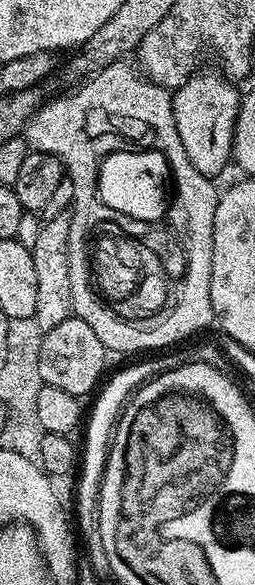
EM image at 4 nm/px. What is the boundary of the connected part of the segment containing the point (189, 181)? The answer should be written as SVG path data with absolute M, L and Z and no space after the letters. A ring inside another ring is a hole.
M126 61L114 62L114 64L109 68L105 68L105 72L95 74L91 79L82 83L82 85L76 89L79 90L76 94L63 94L60 98L53 99L52 102L51 99L44 101L43 105L40 106L39 111L37 111L37 113L31 117L30 122L27 123L25 131L28 147L30 147L31 150L40 150L41 152L52 154L53 156L60 158L65 167L66 177L71 178L73 182L73 196L75 200L72 202L69 209L71 216L71 227L69 228L69 286L72 289L72 315L83 320L85 324L89 324L93 332L96 333L97 340L101 340L101 344L105 344L108 351L115 352L115 350L120 350L123 354L131 354L134 350L147 350L143 352L159 352L164 348L174 347L171 346L174 342L183 342L190 336L190 334L195 334L198 330L205 329L209 324L212 325L213 315L211 312L211 297L209 296L209 280L211 279L211 249L213 248L213 216L217 212L217 204L219 203L220 196L220 191L218 189L215 190L214 184L211 183L214 181L212 181L208 175L197 172L197 168L193 168L193 162L189 160L189 156L185 153L185 148L182 147L181 136L177 133L176 121L173 120L172 116L172 95L170 94L170 91L164 89L163 86L157 85L155 82L147 80L133 66L131 68L128 64L129 63ZM91 110L100 110L98 112L100 115L106 117L117 116L118 118L120 118L123 112L125 112L125 114L129 114L129 116L143 118L143 120L145 120L145 122L149 122L149 124L161 124L161 132L159 132L160 149L162 151L166 151L166 155L168 155L168 159L171 161L171 166L174 167L175 174L178 174L179 192L175 192L175 194L171 194L171 196L169 196L169 208L167 208L167 212L175 212L175 218L141 218L141 216L105 214L105 210L101 210L99 200L97 200L97 194L94 194L95 186L91 186L91 178L95 178L96 176L96 174L91 174L91 150L71 150L71 142L75 142L75 146L87 146L87 142L83 142L83 129L89 126L89 119L87 119L87 117L90 116ZM169 266L189 266L185 284L181 284L181 286L179 286L179 280L177 280L177 282L171 282L171 278L179 278L179 276L173 276L173 274L169 272ZM169 302L171 302L171 306L175 308L175 310L171 310L170 322L172 325L166 326L161 332L154 331L152 334L145 334L145 332L141 332L141 330L137 330L137 328L129 328L129 326L123 326L123 324L117 324L117 322L115 322L115 320L125 322L123 318L127 318L127 320L137 320L137 322L139 322L139 320L141 320L141 322L143 322L143 320L149 320L149 318L153 318L153 316L161 314L165 308L169 308Z

